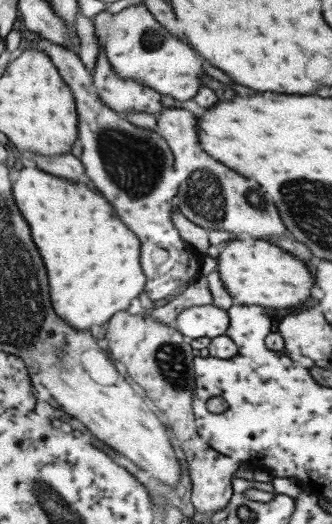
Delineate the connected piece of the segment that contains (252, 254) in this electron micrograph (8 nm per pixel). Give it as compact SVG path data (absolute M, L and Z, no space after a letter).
M249 237L232 239L220 245L217 260L224 289L240 305L258 305L270 312L278 308L296 310L312 297L314 277L305 262L274 242Z

